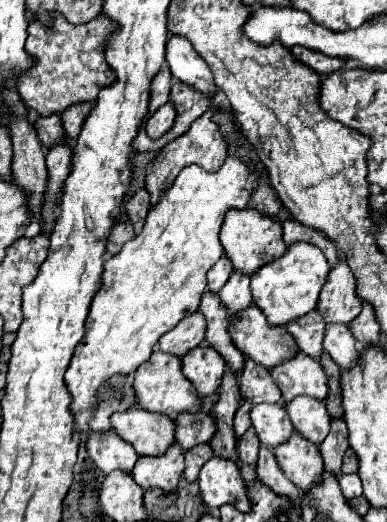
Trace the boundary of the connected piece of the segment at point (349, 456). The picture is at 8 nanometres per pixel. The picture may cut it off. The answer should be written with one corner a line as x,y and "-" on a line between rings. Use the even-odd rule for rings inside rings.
349,448
347,452
345,452
345,456
343,456
343,474
353,474
353,472
357,472
357,468
359,468
359,462
357,462
357,456
355,456
355,452

